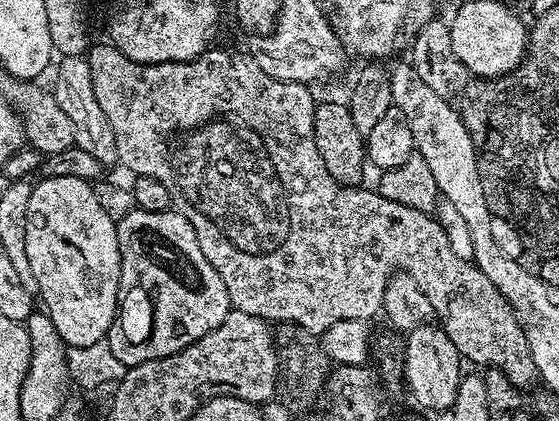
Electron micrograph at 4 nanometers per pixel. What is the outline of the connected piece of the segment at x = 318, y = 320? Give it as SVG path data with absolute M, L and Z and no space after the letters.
M111 43L105 45L95 44L88 50L87 60L91 67L91 79L95 87L95 99L99 99L99 107L103 115L107 115L107 123L111 123L111 131L115 135L115 147L117 148L117 161L125 169L130 169L130 174L138 177L154 177L171 191L173 209L195 227L195 235L199 235L199 247L203 247L203 255L207 255L207 263L219 271L219 279L223 279L223 287L227 287L230 306L247 315L261 317L270 323L292 323L303 327L308 333L320 335L331 327L331 323L339 323L343 319L359 319L369 321L373 316L380 314L383 309L383 297L387 291L387 283L393 278L394 273L404 271L419 283L423 295L431 299L436 320L442 329L455 343L455 347L461 353L466 362L474 361L477 365L501 369L503 375L516 385L518 389L525 391L532 381L538 380L535 359L531 359L531 347L527 347L527 335L523 335L521 324L517 322L517 316L513 314L513 308L499 295L499 287L479 271L479 267L472 260L465 260L455 255L451 248L450 240L436 216L424 213L411 207L403 207L403 203L395 203L391 199L382 197L372 188L349 187L340 185L323 167L323 159L319 159L319 147L315 147L315 111L317 105L313 101L312 88L309 85L300 85L294 81L275 79L259 67L259 63L248 52L228 53L225 49L206 48L205 52L192 61L164 61L148 65L127 59Z

